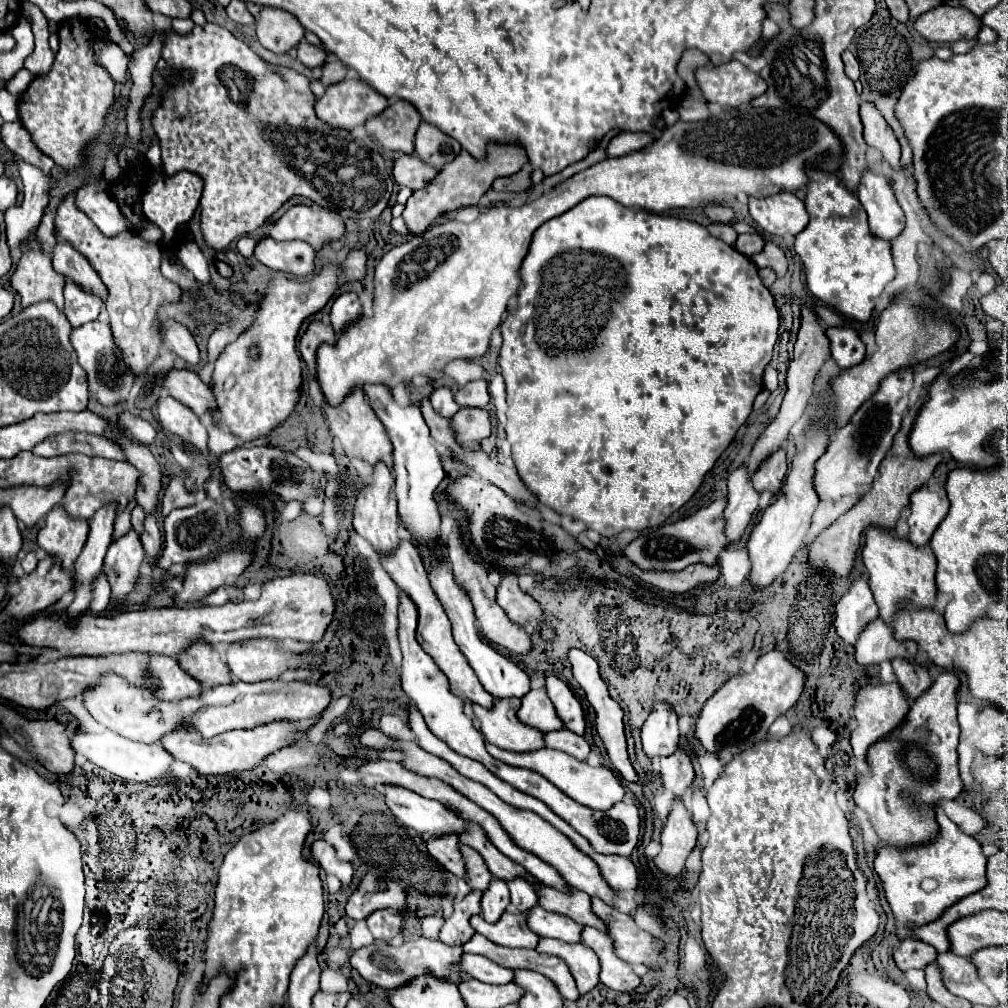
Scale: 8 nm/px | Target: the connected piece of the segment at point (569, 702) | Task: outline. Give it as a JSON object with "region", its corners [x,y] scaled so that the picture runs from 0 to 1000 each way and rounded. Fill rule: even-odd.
{"region":[[[542,672],[542,686],[560,721],[571,729],[579,729],[579,723],[581,723],[579,705],[573,693],[569,691],[569,688],[563,684],[563,680],[554,672]]]}

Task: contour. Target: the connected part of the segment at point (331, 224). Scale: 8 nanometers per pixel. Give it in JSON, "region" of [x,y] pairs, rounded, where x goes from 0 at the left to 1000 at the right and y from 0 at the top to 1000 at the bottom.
{"region":[[[290,203],[268,227],[274,239],[304,239],[317,249],[323,241],[337,237],[343,231],[341,217],[325,207],[313,207],[312,203]]]}

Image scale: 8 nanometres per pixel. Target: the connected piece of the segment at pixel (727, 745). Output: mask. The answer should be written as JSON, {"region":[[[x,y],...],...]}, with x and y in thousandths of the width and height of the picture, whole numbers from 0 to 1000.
{"region":[[[774,646],[758,648],[744,668],[722,674],[698,699],[690,717],[690,733],[698,745],[712,749],[716,743],[730,743],[730,747],[748,741],[762,729],[762,721],[780,707],[794,691],[798,682],[798,668],[792,666]]]}

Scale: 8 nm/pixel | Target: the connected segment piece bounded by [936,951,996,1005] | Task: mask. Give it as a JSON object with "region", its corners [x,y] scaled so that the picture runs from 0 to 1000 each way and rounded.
{"region":[[[940,943],[937,947],[931,947],[929,957],[935,965],[937,977],[944,987],[960,991],[962,995],[970,995],[970,997],[988,997],[986,987],[972,973],[966,957],[958,949],[950,949]]]}

